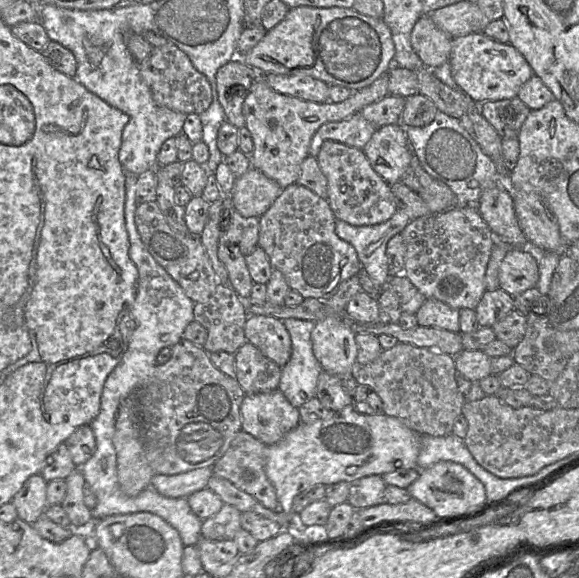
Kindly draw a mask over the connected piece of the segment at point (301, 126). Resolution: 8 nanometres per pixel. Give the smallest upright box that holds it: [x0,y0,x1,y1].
[243,74,389,189]

